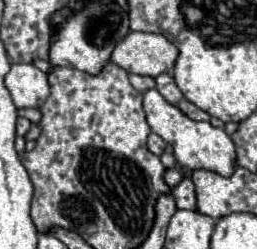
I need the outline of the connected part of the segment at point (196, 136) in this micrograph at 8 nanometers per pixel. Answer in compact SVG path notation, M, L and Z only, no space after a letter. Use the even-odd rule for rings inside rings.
M148 89L144 93L144 113L146 113L146 121L150 125L150 129L160 135L166 143L170 143L174 147L174 157L178 159L178 163L190 171L194 169L210 169L216 171L224 177L228 177L234 171L236 165L236 153L234 153L234 143L232 139L226 135L224 129L212 127L206 121L194 121L188 115L184 115L176 105L168 103L158 89Z

